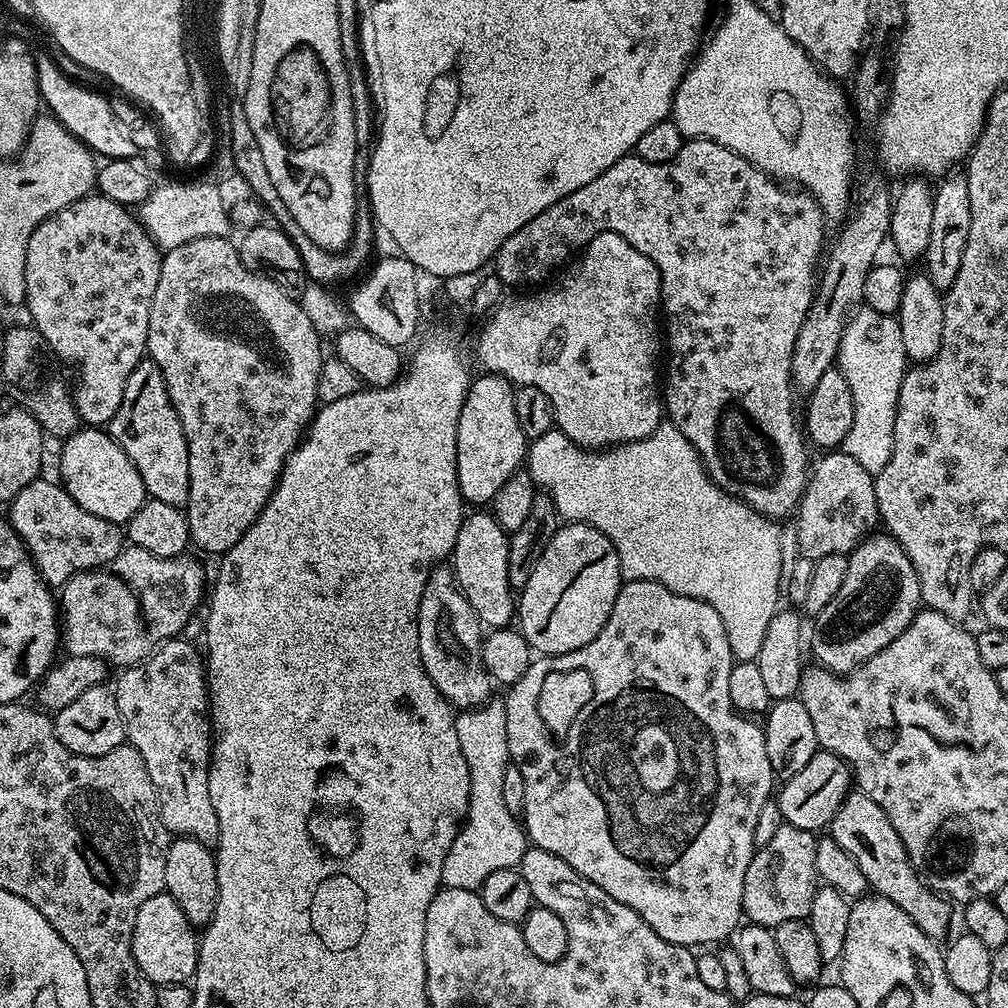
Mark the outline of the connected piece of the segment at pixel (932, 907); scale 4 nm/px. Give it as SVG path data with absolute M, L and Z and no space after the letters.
M859 790L849 791L848 797L834 814L830 825L830 835L854 858L858 866L862 866L862 874L866 874L869 885L879 895L890 898L890 902L897 904L917 926L931 938L940 942L952 924L952 908L945 897L939 892L928 887L927 883L917 872L912 859L908 857L906 846L902 838L898 838L898 830L890 822L890 818L864 792Z

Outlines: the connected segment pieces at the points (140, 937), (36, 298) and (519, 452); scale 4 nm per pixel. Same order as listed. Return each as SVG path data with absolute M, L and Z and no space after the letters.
M162 891L154 894L138 910L132 935L134 958L147 980L161 984L188 984L196 975L196 964L200 961L198 932L193 924L182 914L182 906L174 898Z
M89 194L78 202L58 210L50 218L46 218L30 234L26 246L26 298L24 304L32 315L31 323L37 332L46 338L48 347L52 349L53 357L59 358L65 365L80 364L80 389L75 389L74 399L81 421L88 426L106 426L118 414L118 406L122 406L122 394L126 390L126 382L130 374L134 374L140 361L145 359L148 350L148 331L150 330L150 306L154 298L154 290L158 290L160 277L161 249L157 248L150 234L144 229L140 217L131 207L114 202L99 194Z
M480 374L468 385L468 396L458 414L456 473L460 495L472 506L484 506L521 471L529 441L515 414L516 388L512 381L495 374Z

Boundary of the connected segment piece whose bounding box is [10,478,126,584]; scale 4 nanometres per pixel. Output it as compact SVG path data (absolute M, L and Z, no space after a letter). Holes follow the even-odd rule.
M38 478L30 482L30 486L17 494L10 505L10 523L20 524L16 531L18 534L24 532L24 524L68 524L68 556L56 556L56 548L44 548L44 536L40 536L40 544L36 544L36 554L32 557L40 571L41 580L48 584L61 580L65 584L67 580L64 579L64 572L71 572L75 576L77 572L88 571L84 566L88 564L88 548L117 548L121 552L126 546L126 536L124 532L116 536L116 533L122 530L121 525L110 521L100 524L102 518L98 518L98 514L82 510L82 506L78 506L78 502L74 502L72 495L55 479L44 479ZM60 560L68 560L68 568L64 568Z

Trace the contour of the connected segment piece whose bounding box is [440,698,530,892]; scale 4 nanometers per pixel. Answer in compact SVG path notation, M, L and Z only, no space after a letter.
M492 698L478 708L461 711L456 716L456 729L462 758L466 758L470 770L470 802L467 817L442 862L440 882L445 888L474 892L486 882L486 878L490 878L490 874L494 874L494 870L519 866L530 841L521 821L506 806L504 797L504 775L510 757L503 699Z

